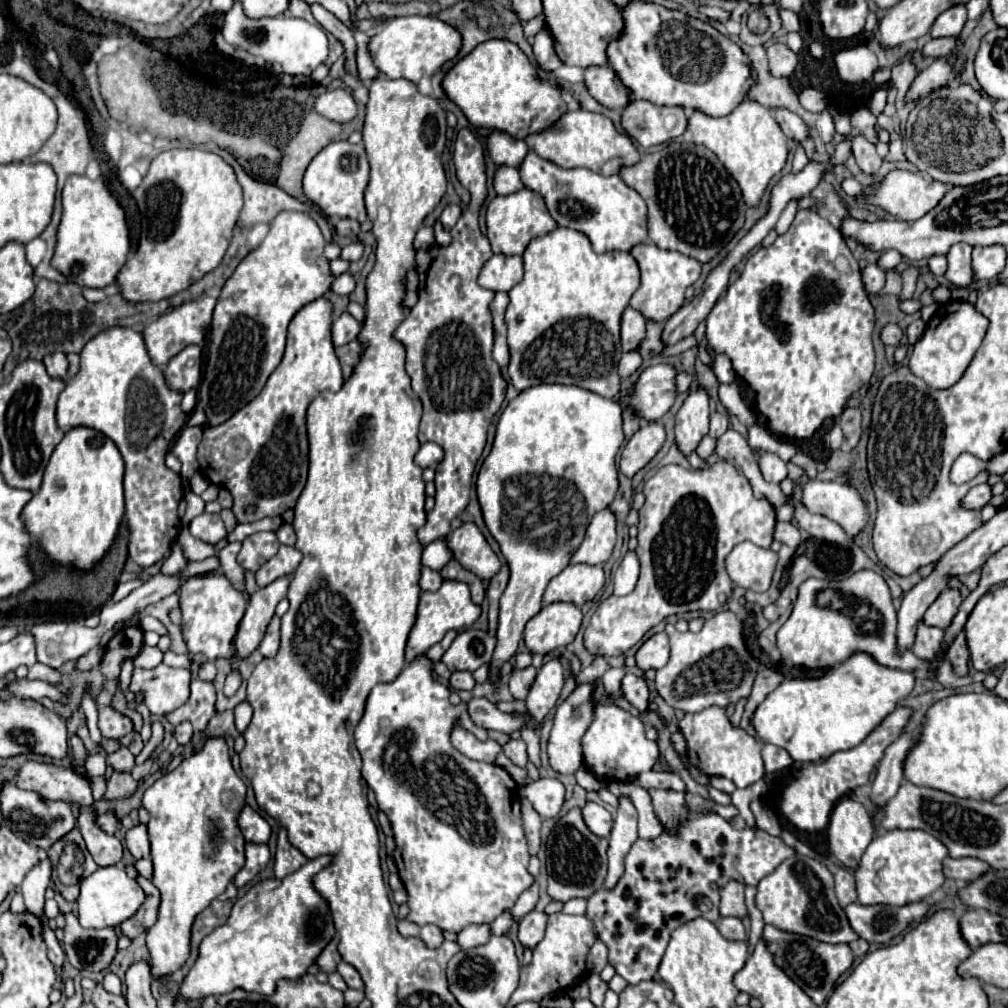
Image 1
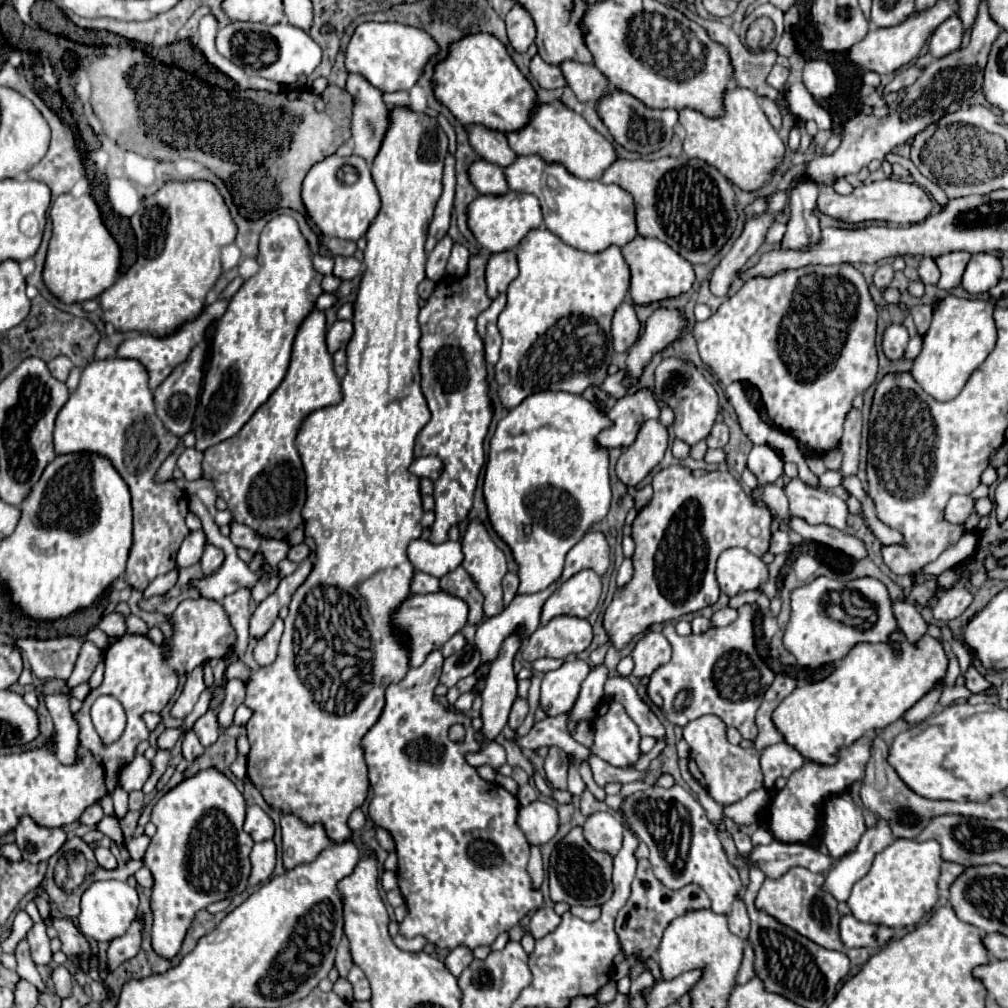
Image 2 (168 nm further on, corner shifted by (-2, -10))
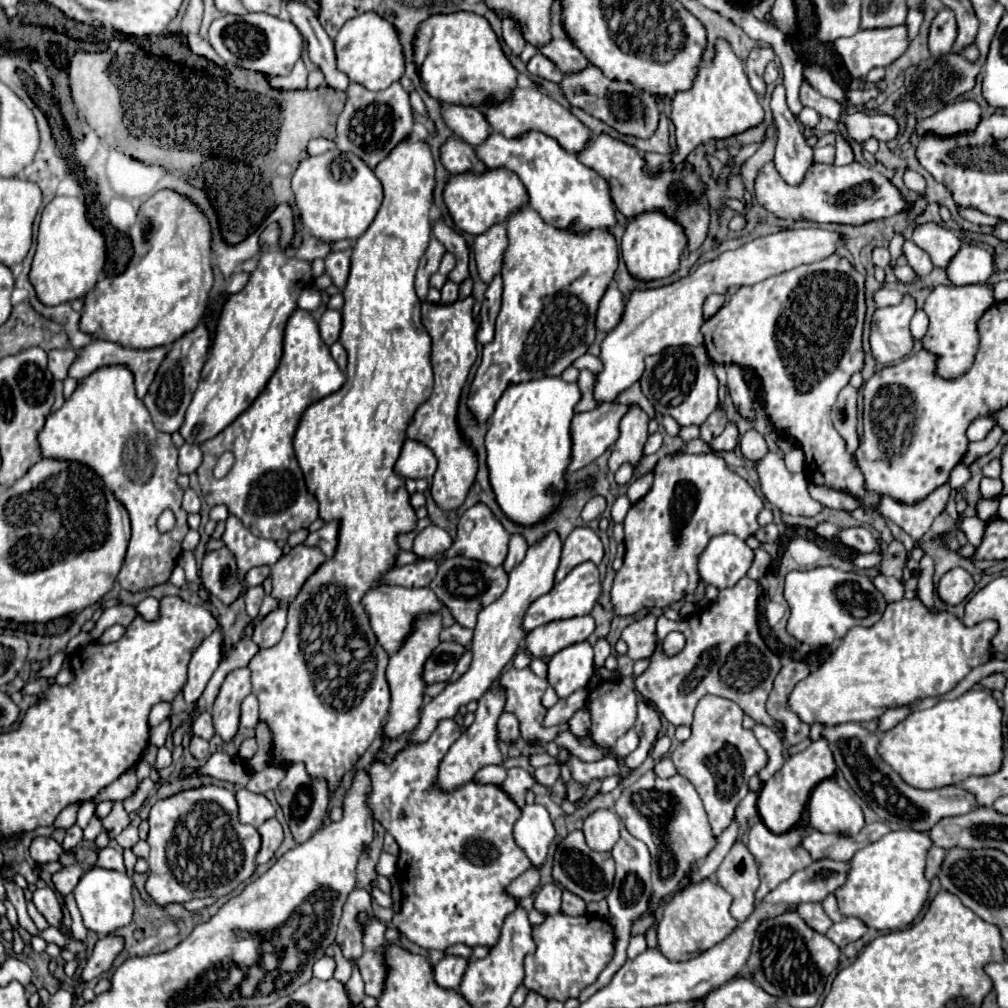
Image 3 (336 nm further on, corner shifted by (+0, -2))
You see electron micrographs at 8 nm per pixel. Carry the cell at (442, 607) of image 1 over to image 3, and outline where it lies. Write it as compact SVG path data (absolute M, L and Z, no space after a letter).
M380 585L362 597L362 607L368 615L370 627L378 639L378 643L384 647L388 655L394 655L400 649L400 643L404 643L404 635L412 629L412 619L416 613L424 611L440 611L442 603L436 599L434 591L428 587L416 589L416 587L392 587L392 585Z

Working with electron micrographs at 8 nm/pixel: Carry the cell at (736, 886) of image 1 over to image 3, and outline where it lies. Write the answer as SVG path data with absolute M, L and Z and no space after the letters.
M650 769L630 787L622 789L622 795L616 801L614 809L624 819L628 831L642 839L650 849L654 889L652 903L660 903L662 897L676 891L684 873L688 873L688 869L694 869L716 845L702 799L698 797L692 783L688 783L688 779L684 779L682 775L662 779Z

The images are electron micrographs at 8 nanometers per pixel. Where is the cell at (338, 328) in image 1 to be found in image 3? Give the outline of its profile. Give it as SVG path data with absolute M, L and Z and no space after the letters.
M326 309L324 315L322 315L322 319L318 321L318 325L320 325L320 337L322 337L322 341L330 347L340 337L340 329L342 329L342 315L340 315L340 311Z

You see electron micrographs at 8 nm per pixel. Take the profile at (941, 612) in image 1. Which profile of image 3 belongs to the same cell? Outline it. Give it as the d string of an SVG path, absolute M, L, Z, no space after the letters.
M954 567L940 579L938 595L948 605L958 605L972 593L972 589L974 589L972 575L962 567Z

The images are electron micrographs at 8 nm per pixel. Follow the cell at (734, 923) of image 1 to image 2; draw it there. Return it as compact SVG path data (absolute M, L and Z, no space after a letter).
M740 897L734 901L734 907L732 907L732 913L728 917L728 929L738 935L740 939L748 939L750 935L750 919L748 919L748 913L746 913L746 907L744 903L740 901Z

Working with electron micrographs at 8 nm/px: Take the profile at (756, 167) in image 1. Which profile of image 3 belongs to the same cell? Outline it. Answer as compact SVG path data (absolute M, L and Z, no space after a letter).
M716 39L714 57L710 65L700 65L692 87L688 91L678 91L672 97L670 119L675 126L677 150L672 157L672 163L677 166L686 161L688 155L702 145L702 141L724 139L734 133L746 131L752 125L758 125L764 119L762 105L758 95L748 83L744 73L744 63L734 55L732 47L726 39Z

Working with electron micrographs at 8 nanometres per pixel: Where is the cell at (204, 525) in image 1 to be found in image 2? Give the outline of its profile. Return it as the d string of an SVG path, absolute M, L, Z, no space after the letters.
M206 543L204 545L204 553L202 553L202 573L208 575L216 567L220 567L222 559L224 559L224 551L218 549L218 547L214 547L212 543Z

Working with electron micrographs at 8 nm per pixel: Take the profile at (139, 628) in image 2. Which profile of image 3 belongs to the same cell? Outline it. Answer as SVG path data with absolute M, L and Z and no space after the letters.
M128 605L108 607L108 609L104 609L104 613L100 615L100 619L96 621L94 629L90 631L90 637L92 637L94 641L98 641L100 635L104 633L104 629L108 629L110 625L116 625L116 623L128 627L134 617L136 617L136 609L134 609L134 607L128 607Z

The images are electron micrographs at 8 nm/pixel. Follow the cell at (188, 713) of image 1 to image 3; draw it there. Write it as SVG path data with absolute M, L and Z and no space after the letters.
M208 711L200 713L200 715L198 715L198 719L196 719L196 721L194 721L194 725L192 725L192 731L194 731L194 735L198 735L198 737L202 737L202 739L206 739L206 741L210 741L210 739L214 737L212 715L210 715Z

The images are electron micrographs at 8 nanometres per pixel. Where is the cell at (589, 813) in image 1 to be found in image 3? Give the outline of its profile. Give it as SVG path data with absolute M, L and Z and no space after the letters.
M594 811L584 821L584 835L586 843L594 851L610 851L620 839L620 819L614 811Z

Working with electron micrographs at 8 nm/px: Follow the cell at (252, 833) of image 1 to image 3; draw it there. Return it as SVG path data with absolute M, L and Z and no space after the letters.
M248 789L236 791L236 801L240 807L240 823L250 823L254 827L260 827L266 819L274 817L274 807L264 795L250 793Z

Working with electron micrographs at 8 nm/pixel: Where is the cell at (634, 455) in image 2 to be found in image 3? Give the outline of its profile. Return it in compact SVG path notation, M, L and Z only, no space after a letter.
M636 411L632 419L622 419L620 423L620 437L612 445L612 455L608 459L610 471L616 471L622 463L638 465L642 459L642 449L648 439L648 421L646 413Z

